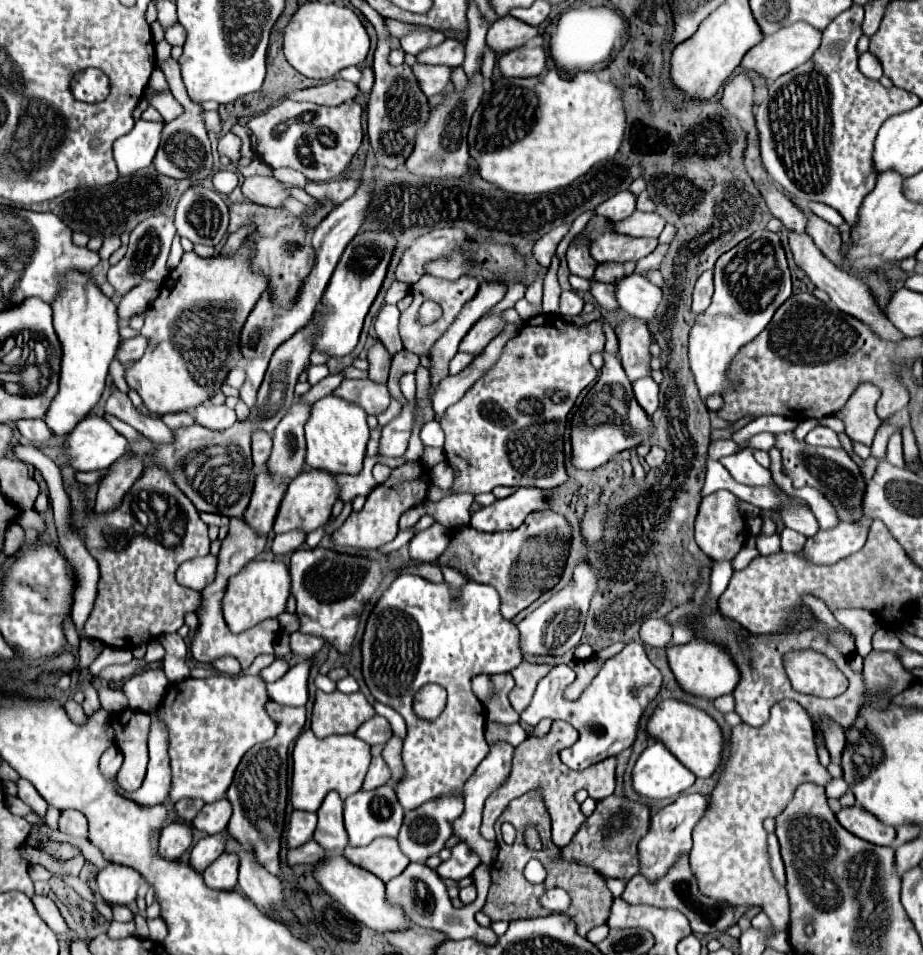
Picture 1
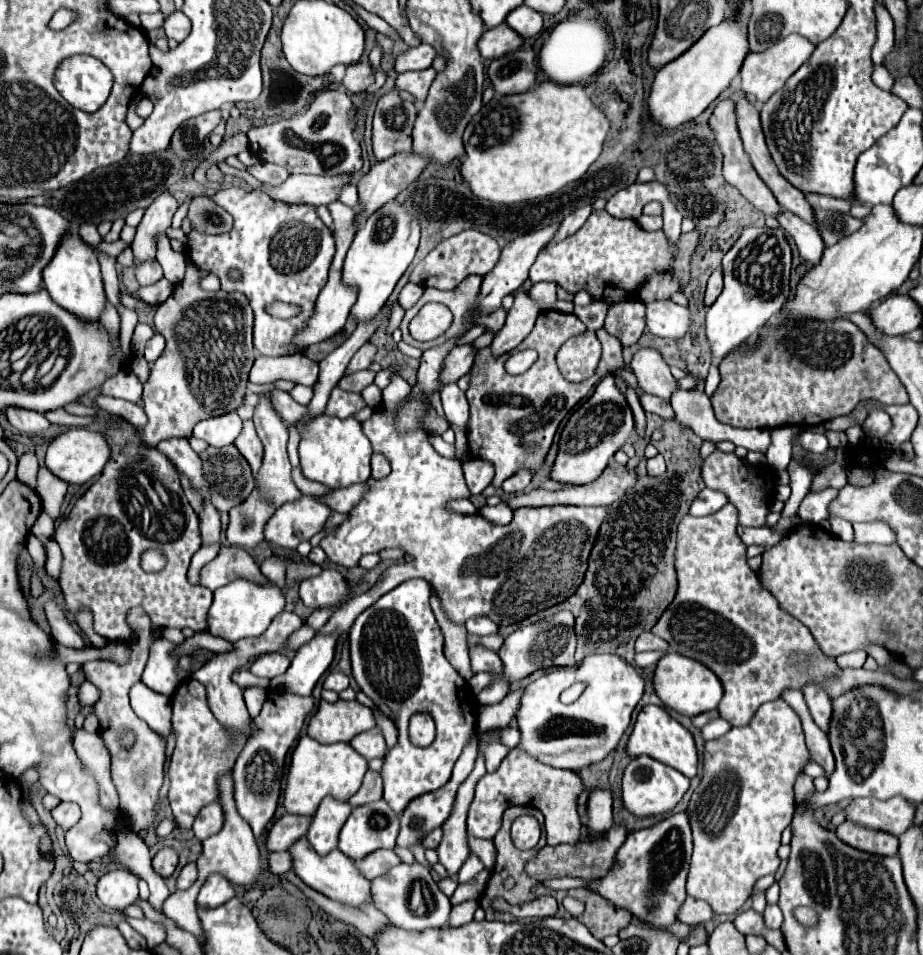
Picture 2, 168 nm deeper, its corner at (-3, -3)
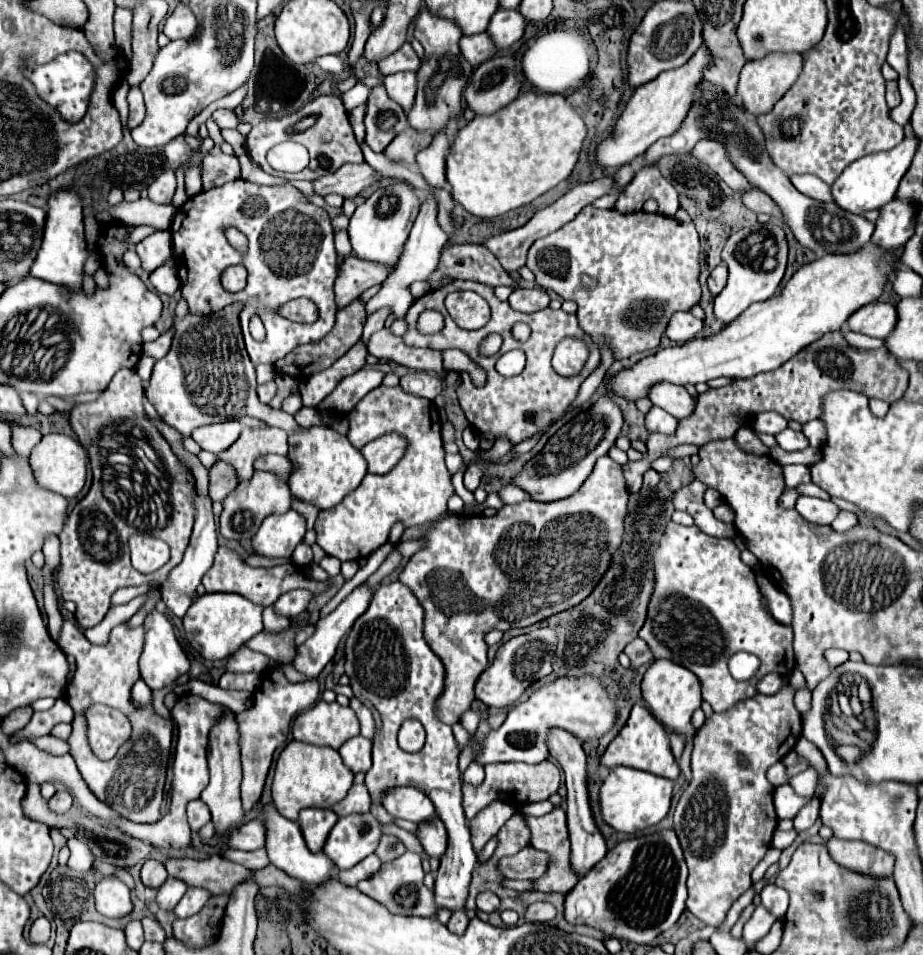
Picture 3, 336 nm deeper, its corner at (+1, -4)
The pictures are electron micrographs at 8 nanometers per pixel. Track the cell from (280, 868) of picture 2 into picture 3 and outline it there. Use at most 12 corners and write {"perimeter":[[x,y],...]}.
{"perimeter":[[226,850],[224,858],[246,866],[248,870],[262,870],[270,864],[266,850],[238,852]]}

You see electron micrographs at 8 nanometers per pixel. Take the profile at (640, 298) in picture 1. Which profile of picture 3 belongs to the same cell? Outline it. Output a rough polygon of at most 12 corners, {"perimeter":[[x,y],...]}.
{"perimeter":[[676,312],[666,336],[678,344],[694,338],[704,322]]}

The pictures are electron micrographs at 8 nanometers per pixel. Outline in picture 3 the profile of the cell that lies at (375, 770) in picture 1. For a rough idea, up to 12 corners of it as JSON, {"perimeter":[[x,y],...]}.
{"perimeter":[[354,784],[332,810],[344,818],[370,810],[364,784]]}

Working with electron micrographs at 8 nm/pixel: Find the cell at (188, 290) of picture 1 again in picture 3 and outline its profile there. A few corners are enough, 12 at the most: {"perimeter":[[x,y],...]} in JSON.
{"perimeter":[[238,304],[176,324],[146,398],[184,436],[246,414],[258,400]]}

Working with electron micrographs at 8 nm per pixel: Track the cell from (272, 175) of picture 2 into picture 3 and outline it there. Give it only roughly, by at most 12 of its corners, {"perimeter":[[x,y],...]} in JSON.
{"perimeter":[[220,148],[204,156],[204,190],[240,178],[240,162]]}

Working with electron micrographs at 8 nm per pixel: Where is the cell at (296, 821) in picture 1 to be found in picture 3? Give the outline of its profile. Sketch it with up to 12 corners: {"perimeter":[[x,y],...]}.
{"perimeter":[[262,820],[242,824],[226,840],[234,850],[258,850],[266,842]]}

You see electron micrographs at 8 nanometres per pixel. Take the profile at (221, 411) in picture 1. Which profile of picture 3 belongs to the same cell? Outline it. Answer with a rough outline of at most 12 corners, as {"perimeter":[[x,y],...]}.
{"perimeter":[[238,420],[200,426],[192,438],[220,454],[238,440]]}

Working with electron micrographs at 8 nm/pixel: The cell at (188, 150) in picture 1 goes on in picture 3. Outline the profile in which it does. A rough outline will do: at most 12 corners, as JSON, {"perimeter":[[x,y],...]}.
{"perimeter":[[218,108],[212,118],[220,128],[236,128],[240,124],[234,110]]}

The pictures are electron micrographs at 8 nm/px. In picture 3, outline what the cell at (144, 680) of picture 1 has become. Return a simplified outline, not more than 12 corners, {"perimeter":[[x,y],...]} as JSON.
{"perimeter":[[158,610],[144,620],[140,676],[164,688],[190,662]]}

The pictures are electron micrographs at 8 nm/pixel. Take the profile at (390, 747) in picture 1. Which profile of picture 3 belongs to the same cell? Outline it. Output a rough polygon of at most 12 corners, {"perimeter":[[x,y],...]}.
{"perimeter":[[350,698],[360,734],[374,736],[372,712],[358,698]]}

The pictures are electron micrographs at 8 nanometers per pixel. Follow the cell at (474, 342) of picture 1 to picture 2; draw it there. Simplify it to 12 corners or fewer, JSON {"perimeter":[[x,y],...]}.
{"perimeter":[[472,343],[454,347],[444,365],[444,383],[472,369]]}

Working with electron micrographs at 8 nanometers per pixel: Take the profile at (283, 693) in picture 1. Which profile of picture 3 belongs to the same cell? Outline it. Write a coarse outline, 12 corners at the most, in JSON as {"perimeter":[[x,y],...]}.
{"perimeter":[[364,582],[316,624],[292,662],[316,678],[340,638],[368,608],[374,588]]}

